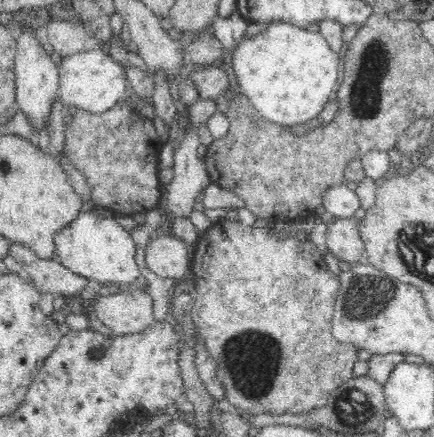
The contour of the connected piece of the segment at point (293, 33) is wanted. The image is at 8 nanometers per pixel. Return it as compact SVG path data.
M288 23L270 25L264 32L244 37L232 56L232 71L258 114L282 126L319 118L332 91L338 87L340 57L318 32Z

